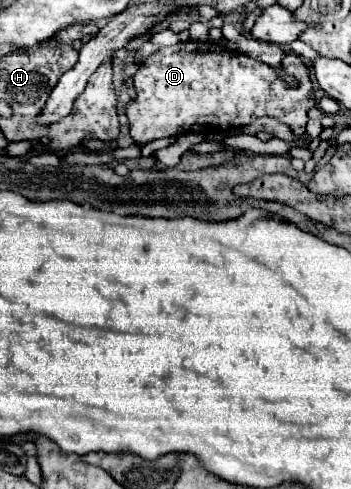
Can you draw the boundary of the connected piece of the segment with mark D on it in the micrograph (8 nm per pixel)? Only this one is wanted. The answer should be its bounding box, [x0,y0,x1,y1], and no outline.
[125,41,315,143]

